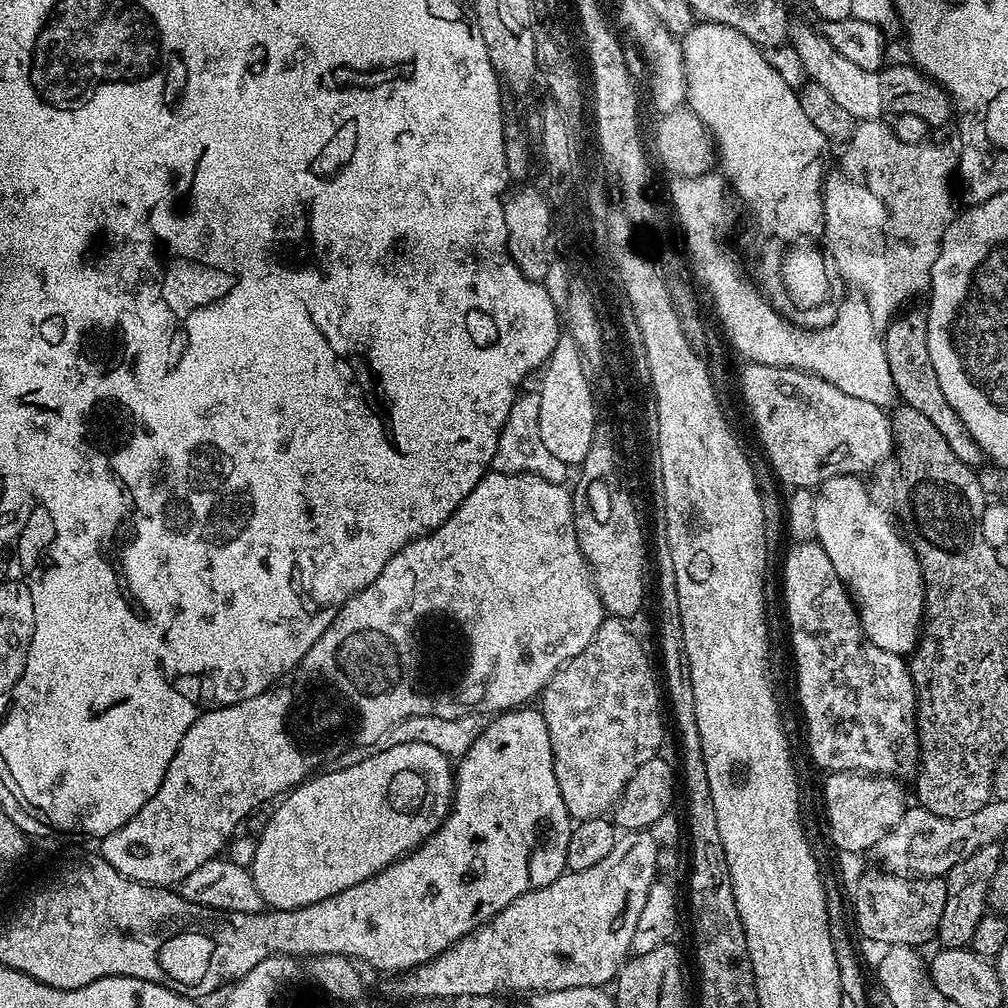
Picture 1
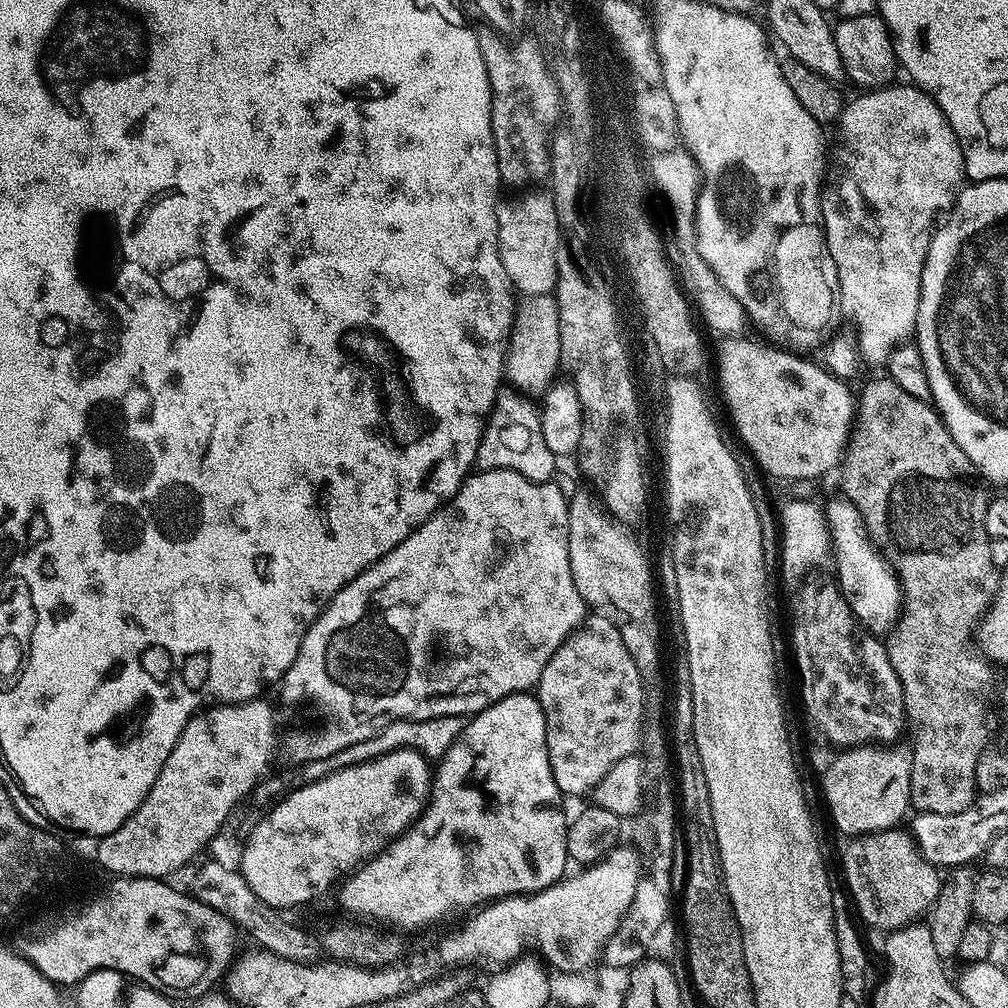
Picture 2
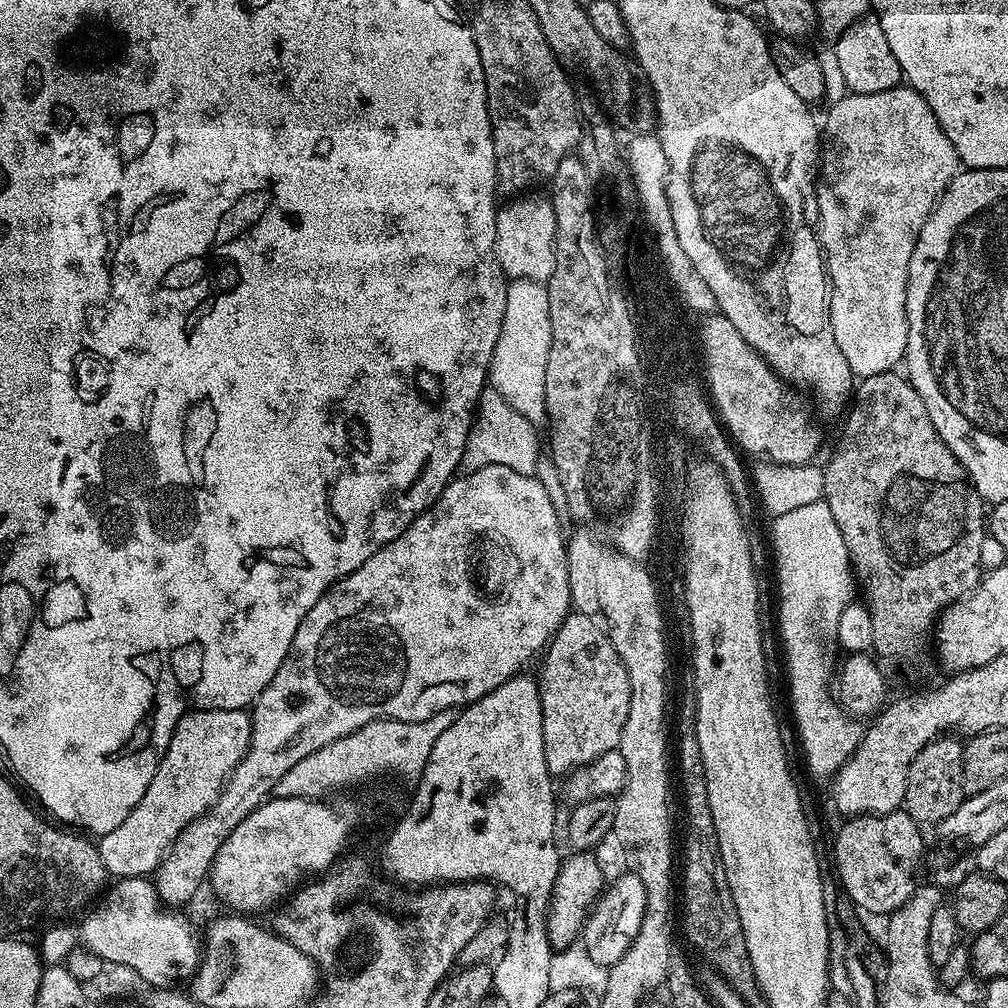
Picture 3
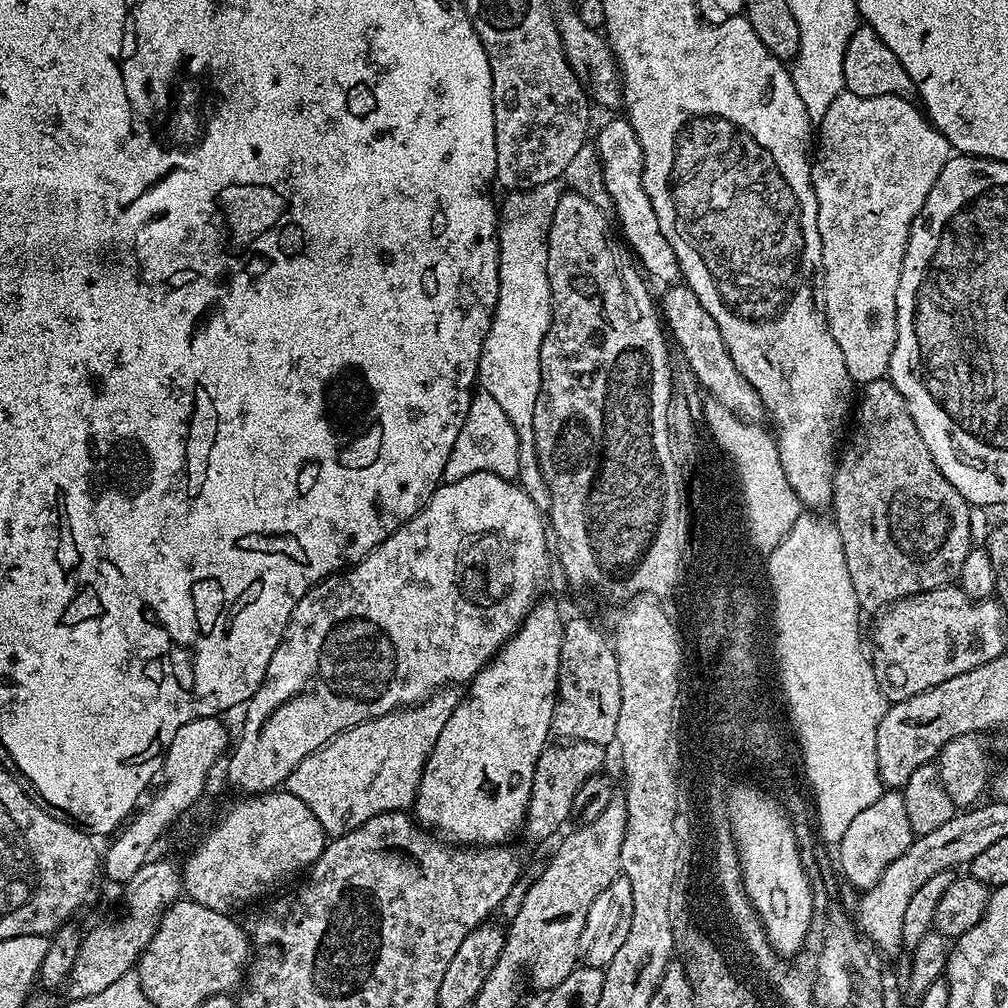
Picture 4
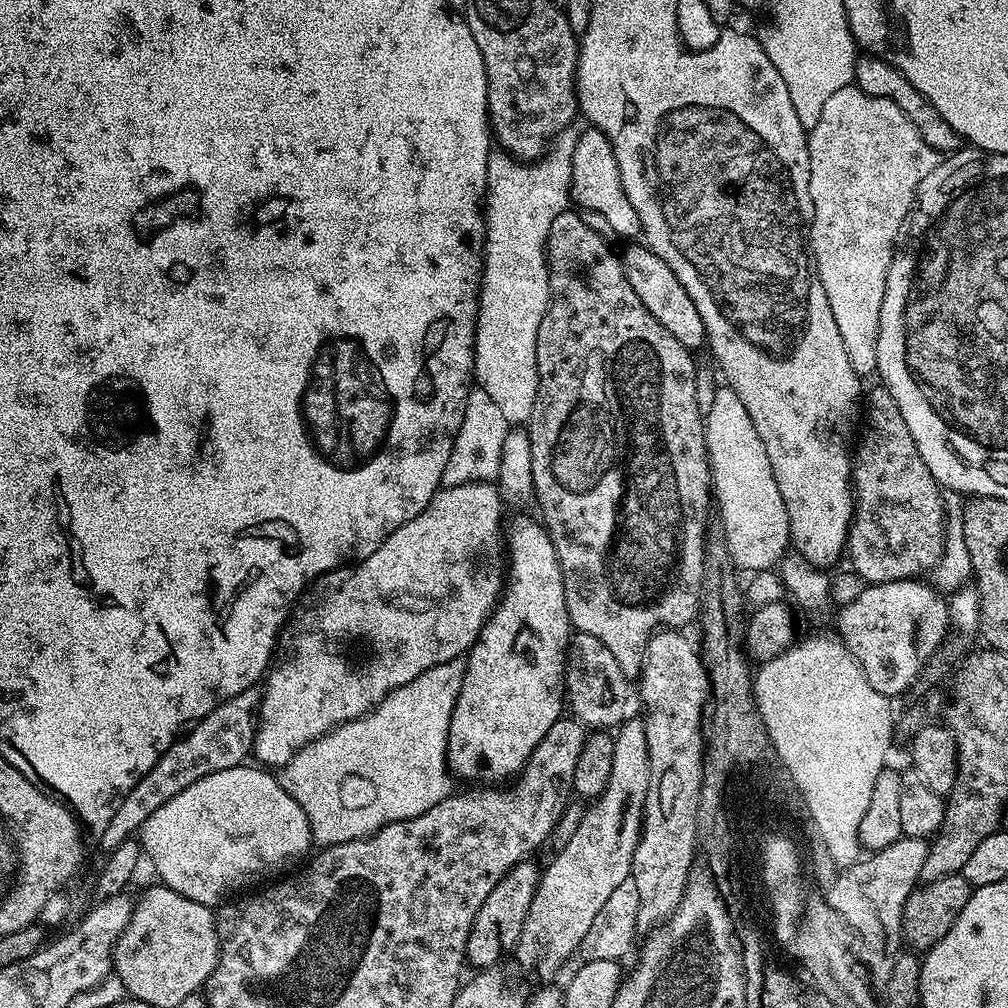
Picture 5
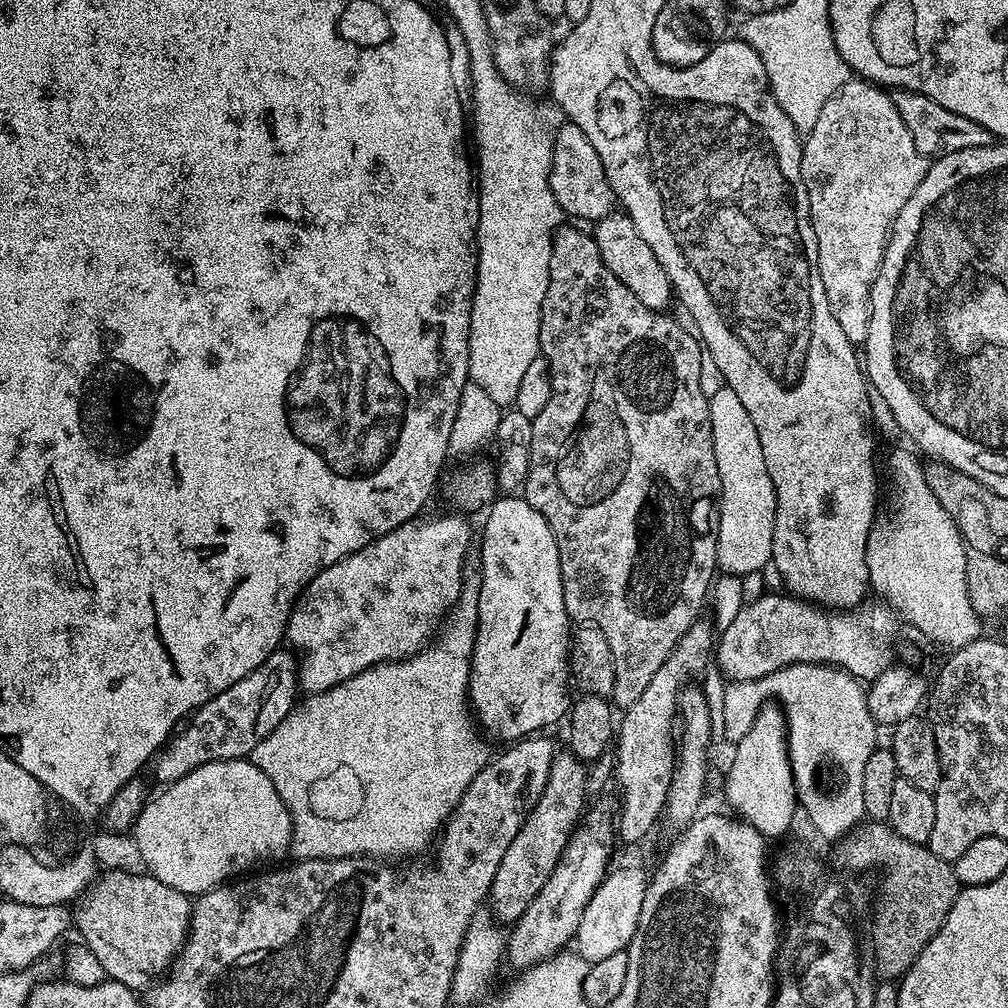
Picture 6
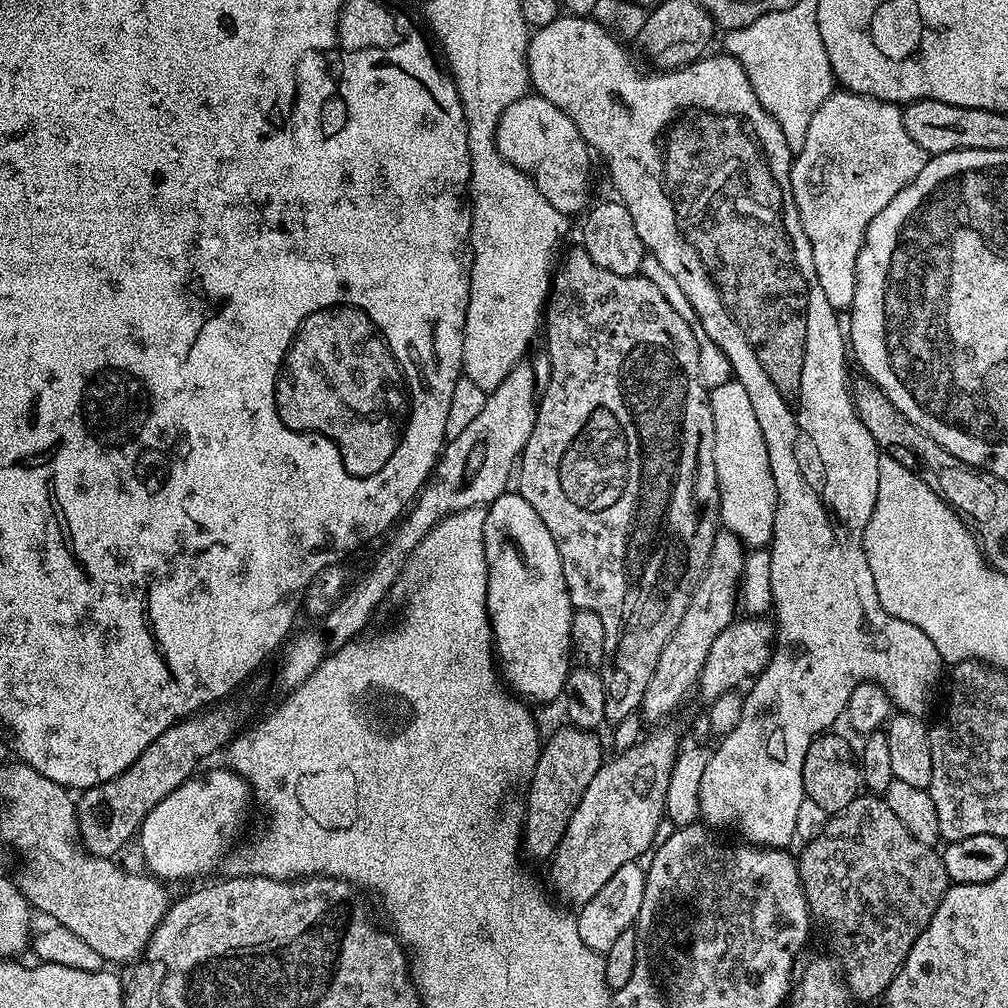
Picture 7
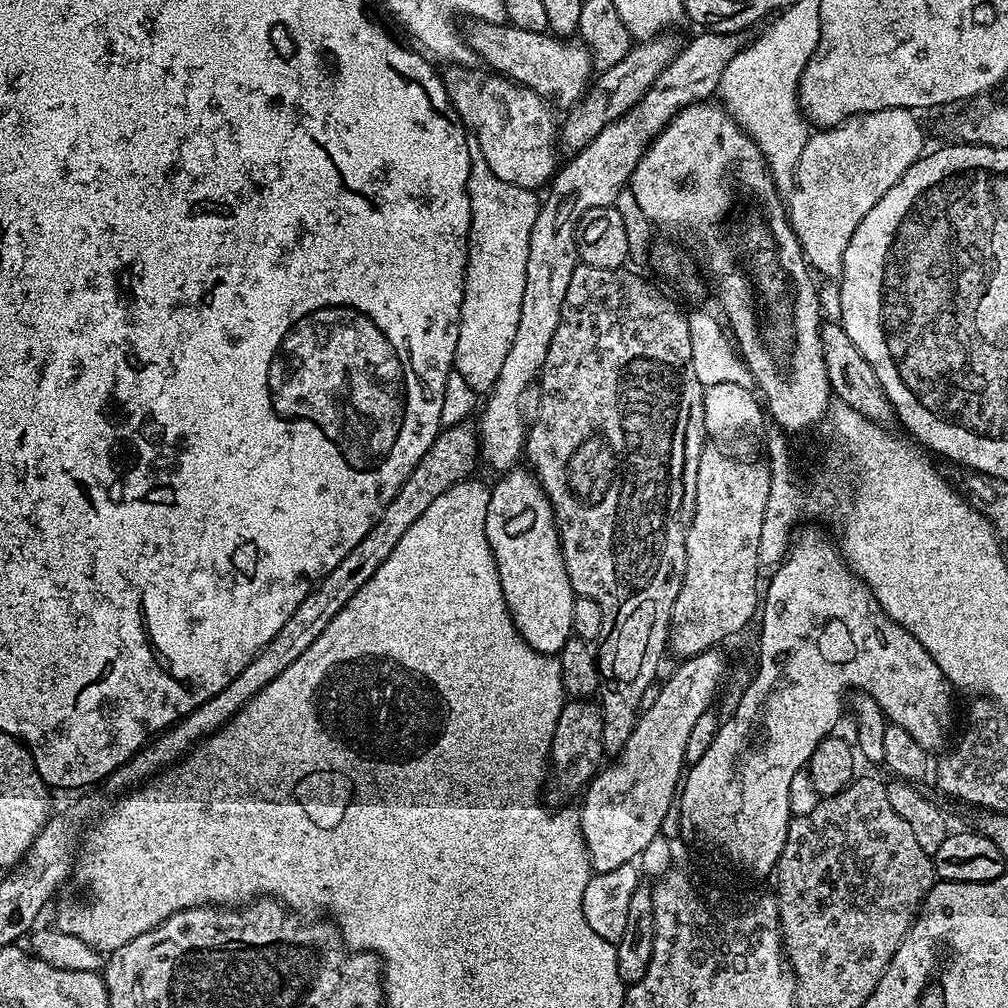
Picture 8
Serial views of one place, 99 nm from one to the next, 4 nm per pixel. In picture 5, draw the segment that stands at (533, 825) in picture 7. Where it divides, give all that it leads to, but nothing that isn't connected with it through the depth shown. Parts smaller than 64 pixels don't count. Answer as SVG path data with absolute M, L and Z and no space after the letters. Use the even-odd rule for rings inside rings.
M531 859L515 864L506 875L500 879L498 886L486 894L486 902L478 910L472 923L472 929L466 942L464 955L473 969L483 970L495 968L504 955L515 949L518 938L522 934L522 926L526 922L526 914L530 910L530 902L534 900L536 887L540 881L541 865L532 864Z

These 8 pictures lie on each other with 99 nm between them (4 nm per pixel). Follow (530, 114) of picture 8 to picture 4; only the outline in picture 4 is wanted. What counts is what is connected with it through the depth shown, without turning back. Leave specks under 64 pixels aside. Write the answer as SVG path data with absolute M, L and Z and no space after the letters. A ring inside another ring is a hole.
M620 118L601 126L596 140L594 136L594 147L602 166L604 192L612 199L612 204L616 207L616 216L620 219L620 228L624 231L623 243L628 243L632 247L633 254L637 256L637 263L650 278L656 278L664 286L677 283L681 279L677 255L671 249L670 242L667 242L658 218L655 217L649 195L642 186L644 155L638 136L634 134L627 119Z

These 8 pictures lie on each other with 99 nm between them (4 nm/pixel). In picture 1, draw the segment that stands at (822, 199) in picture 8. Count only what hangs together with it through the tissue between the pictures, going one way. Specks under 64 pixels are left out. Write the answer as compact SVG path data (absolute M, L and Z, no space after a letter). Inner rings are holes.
M879 119L857 123L852 137L843 145L840 161L827 169L822 189L827 255L839 279L860 291L857 293L868 303L877 330L887 328L907 300L929 291L940 243L954 219L952 184L954 188L954 173L958 168L958 156L953 149L951 152L944 144L907 144L884 123L888 122Z

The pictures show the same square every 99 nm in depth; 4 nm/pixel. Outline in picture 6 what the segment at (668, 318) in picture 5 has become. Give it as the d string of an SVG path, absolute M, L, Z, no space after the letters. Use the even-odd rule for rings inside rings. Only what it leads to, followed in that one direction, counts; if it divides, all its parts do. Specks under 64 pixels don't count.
M614 210L595 221L594 228L598 254L602 254L606 270L610 270L610 274L614 274L614 278L618 278L618 282L622 282L622 286L626 286L626 290L630 290L630 294L642 302L642 306L650 306L650 310L655 312L664 312L667 304L674 300L672 283L666 270L662 270L662 262L654 258L654 250L646 246L642 234L638 234L638 226L634 226L627 212Z

